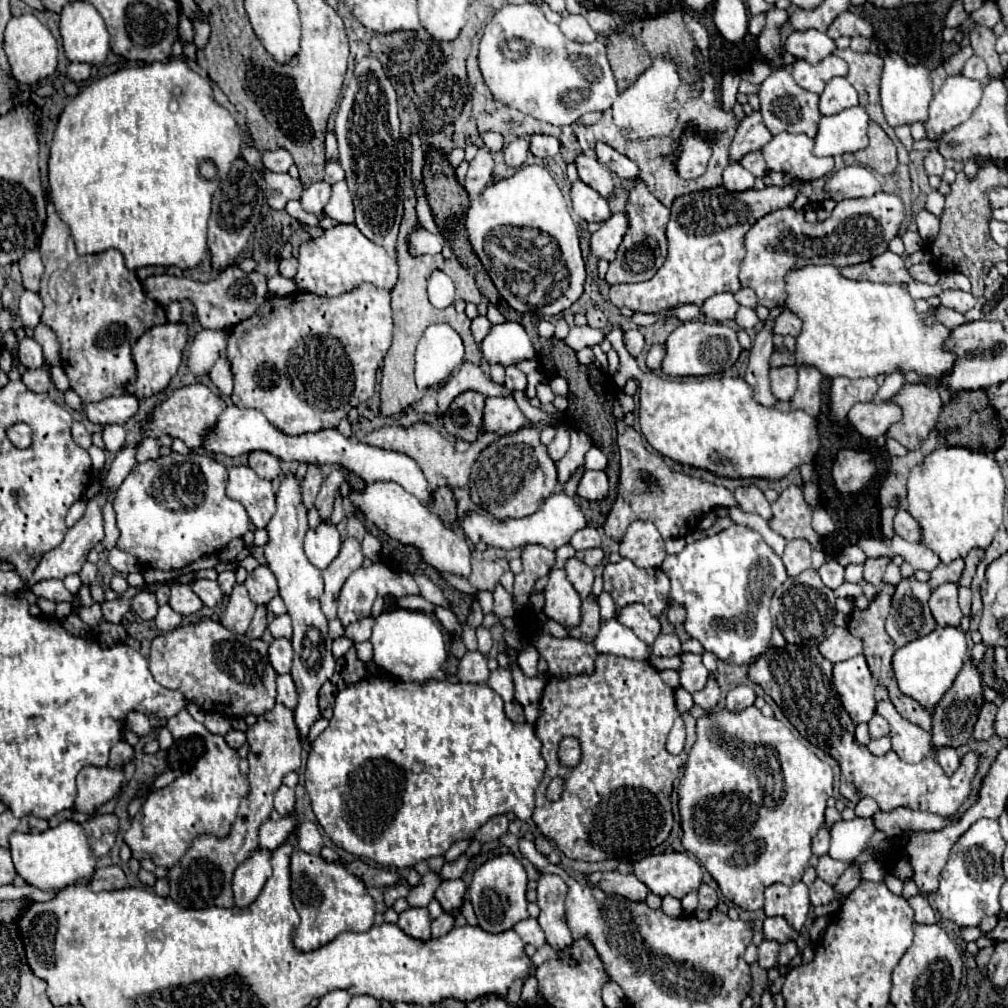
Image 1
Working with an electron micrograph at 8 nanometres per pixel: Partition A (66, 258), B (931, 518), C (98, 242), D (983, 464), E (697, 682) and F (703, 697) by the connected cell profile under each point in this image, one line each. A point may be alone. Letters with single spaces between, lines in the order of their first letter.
A
B D
C
E
F

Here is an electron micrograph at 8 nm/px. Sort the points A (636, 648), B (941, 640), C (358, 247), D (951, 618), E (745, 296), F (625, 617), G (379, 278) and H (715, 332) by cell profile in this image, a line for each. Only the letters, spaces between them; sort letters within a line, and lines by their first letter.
A
B
C G
D
E
F
H

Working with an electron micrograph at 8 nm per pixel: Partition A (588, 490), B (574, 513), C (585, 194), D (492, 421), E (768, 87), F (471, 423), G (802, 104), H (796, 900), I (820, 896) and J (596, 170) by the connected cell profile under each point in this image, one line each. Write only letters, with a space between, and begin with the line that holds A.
A
B
C
D
E G
F
H
I
J

